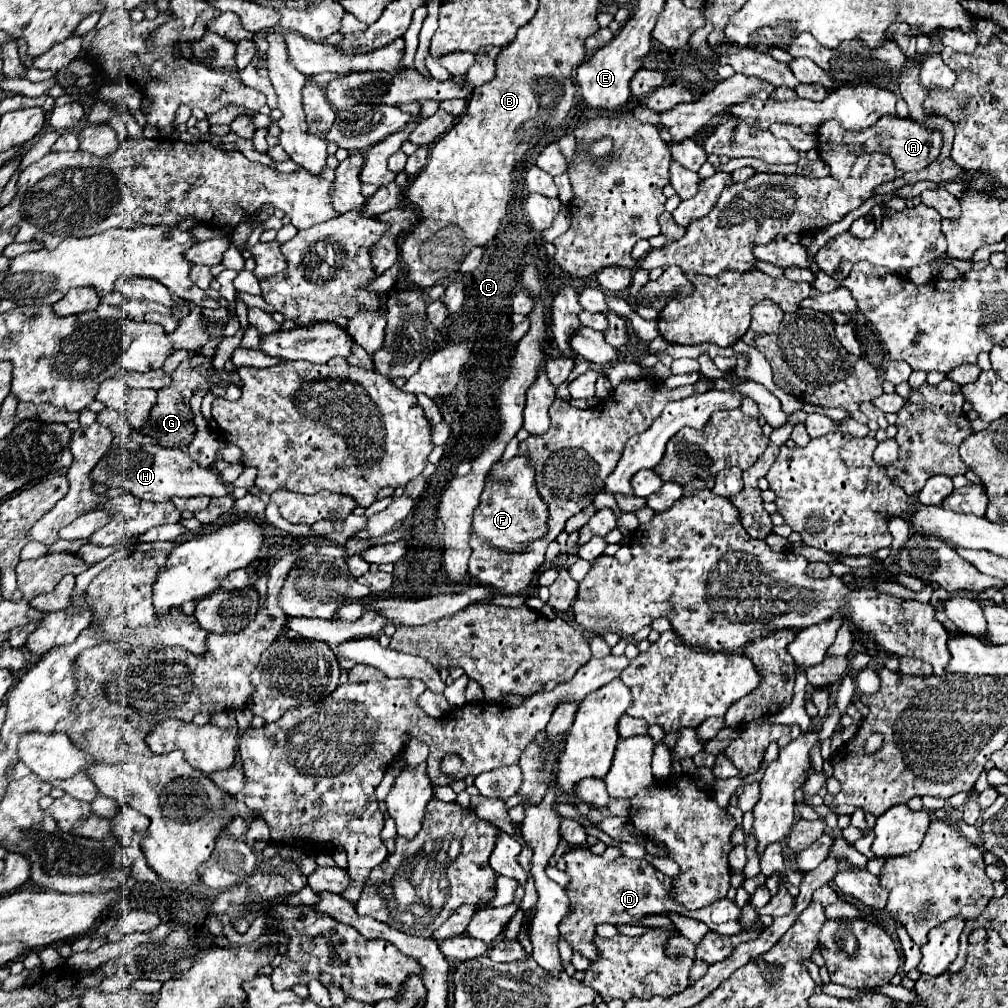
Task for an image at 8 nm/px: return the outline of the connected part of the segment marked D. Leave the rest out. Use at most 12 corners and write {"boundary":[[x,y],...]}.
{"boundary":[[566,853],[560,933],[588,959],[598,923],[686,913],[644,859]]}

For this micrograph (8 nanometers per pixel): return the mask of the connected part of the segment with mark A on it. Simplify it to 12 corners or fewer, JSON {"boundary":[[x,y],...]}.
{"boundary":[[896,115],[846,131],[818,129],[818,155],[836,179],[856,157],[890,155],[904,173],[940,155],[942,135]]}

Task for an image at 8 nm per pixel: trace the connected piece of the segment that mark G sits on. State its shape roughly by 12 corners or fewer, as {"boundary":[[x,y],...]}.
{"boundary":[[158,389],[140,427],[164,449],[186,449],[196,425],[192,389]]}

